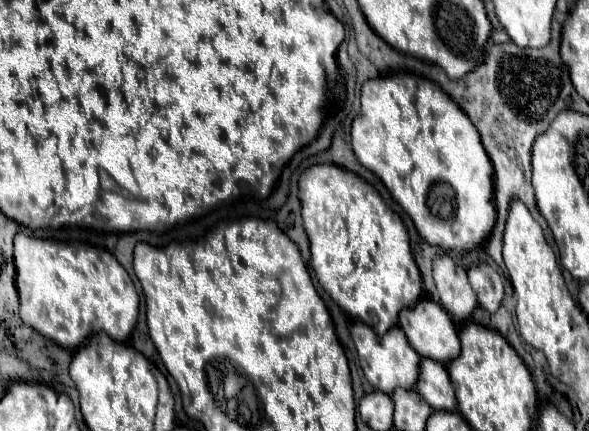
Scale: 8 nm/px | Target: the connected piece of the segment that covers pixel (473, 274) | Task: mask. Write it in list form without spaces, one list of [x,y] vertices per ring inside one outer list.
[[[479,264],[473,266],[469,272],[469,284],[475,288],[477,298],[479,298],[479,306],[489,310],[489,312],[497,312],[501,298],[503,298],[503,282],[501,276],[487,264]]]

